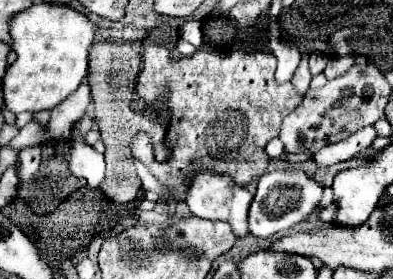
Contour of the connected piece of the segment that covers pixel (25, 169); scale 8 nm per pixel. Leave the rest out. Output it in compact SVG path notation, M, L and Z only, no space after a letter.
M26 147L20 151L20 163L16 167L16 175L22 181L30 181L40 167L40 147Z

